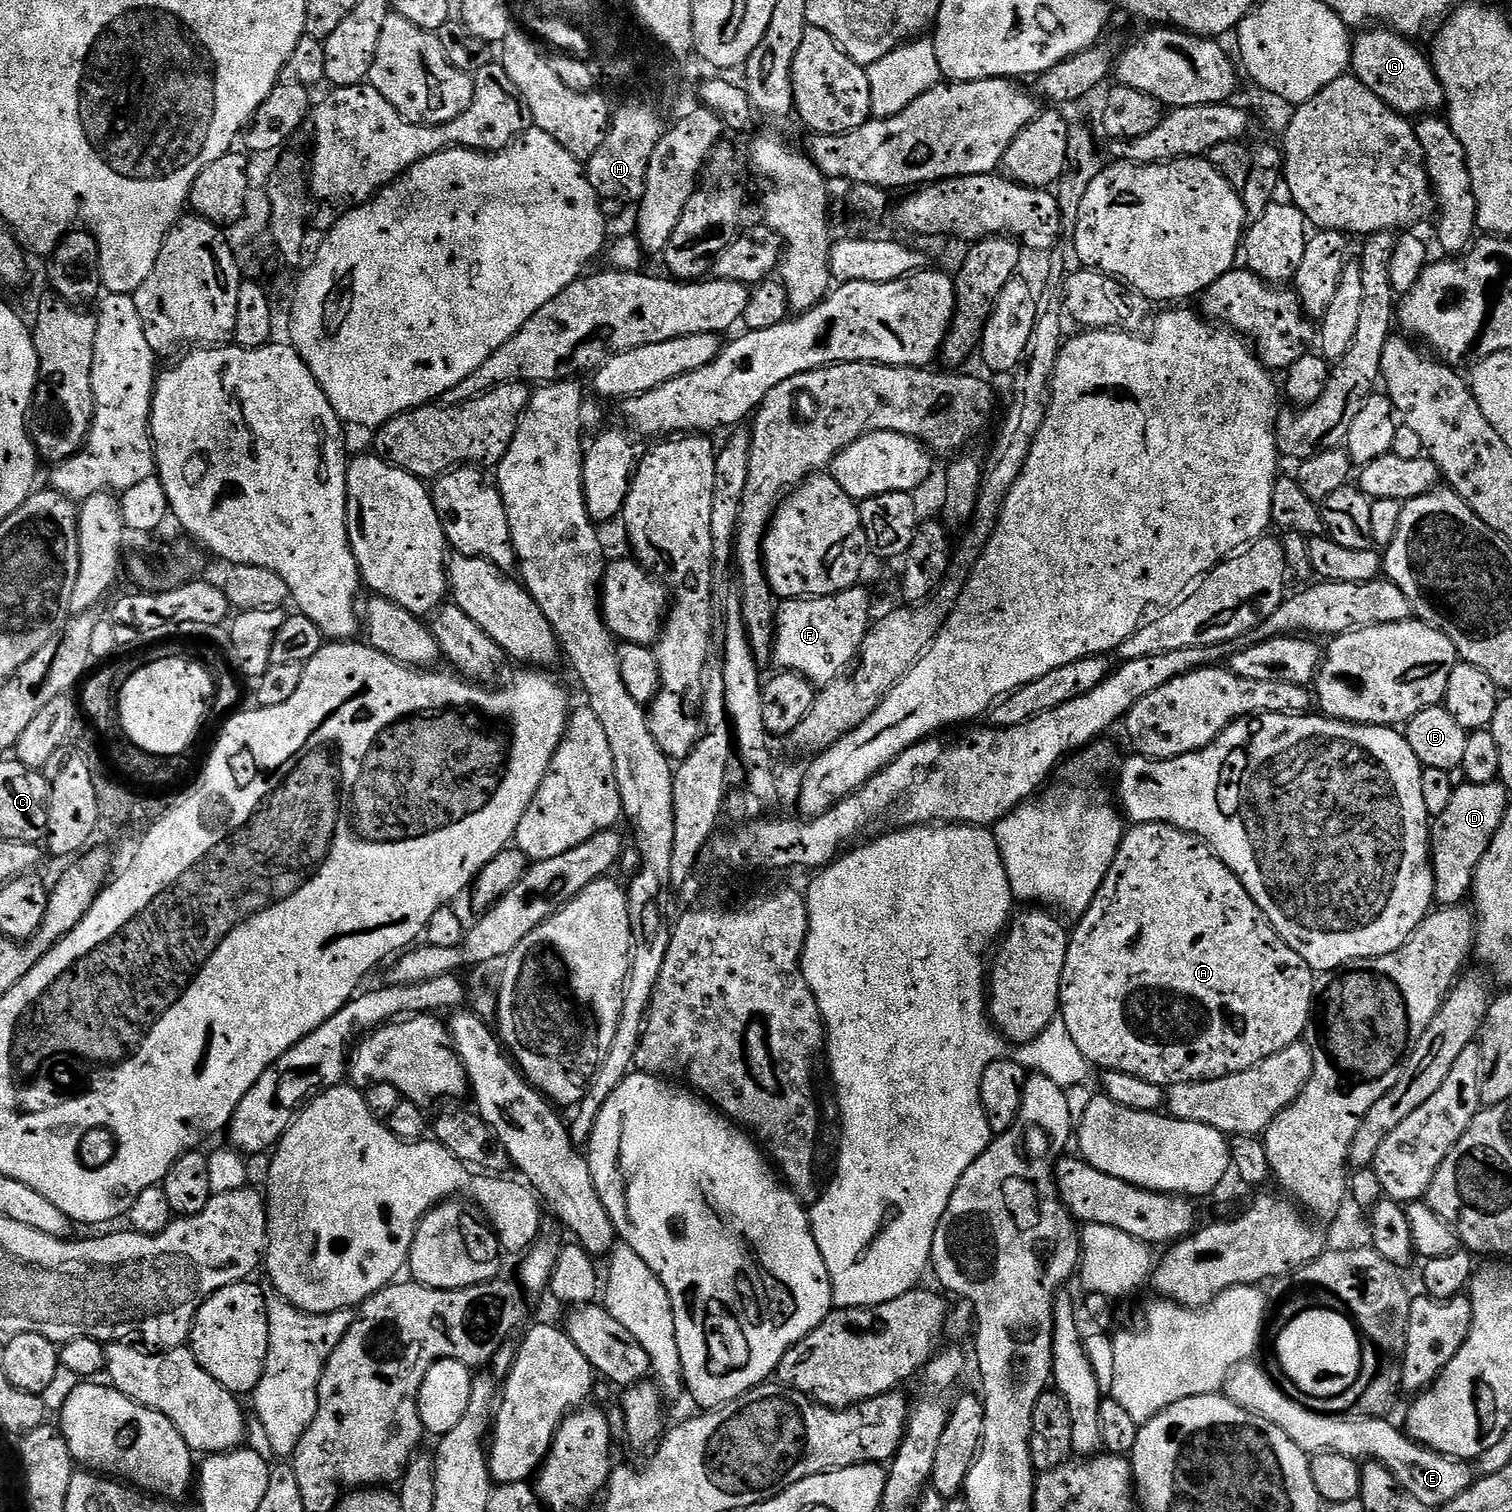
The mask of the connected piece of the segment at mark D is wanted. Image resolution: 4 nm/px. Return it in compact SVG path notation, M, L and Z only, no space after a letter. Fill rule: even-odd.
M1497 782L1494 784L1466 783L1454 790L1454 798L1446 806L1443 814L1438 814L1430 824L1430 851L1432 853L1432 873L1434 874L1435 903L1440 906L1464 904L1469 899L1472 883L1476 877L1478 866L1494 838L1498 834L1498 826L1502 826L1502 818L1510 806L1509 789Z

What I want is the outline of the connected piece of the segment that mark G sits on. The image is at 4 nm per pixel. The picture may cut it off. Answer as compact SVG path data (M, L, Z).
M1383 26L1369 27L1367 30L1361 31L1357 36L1360 37L1355 37L1352 40L1351 71L1356 79L1362 82L1362 86L1374 90L1374 94L1378 94L1378 98L1382 102L1386 102L1386 106L1390 106L1400 115L1409 118L1416 118L1421 114L1436 114L1445 107L1444 91L1440 85L1440 80L1436 76L1436 71L1432 69L1431 59L1425 53L1423 56L1412 45L1415 43L1409 37L1401 36L1399 32L1394 32L1391 28Z

